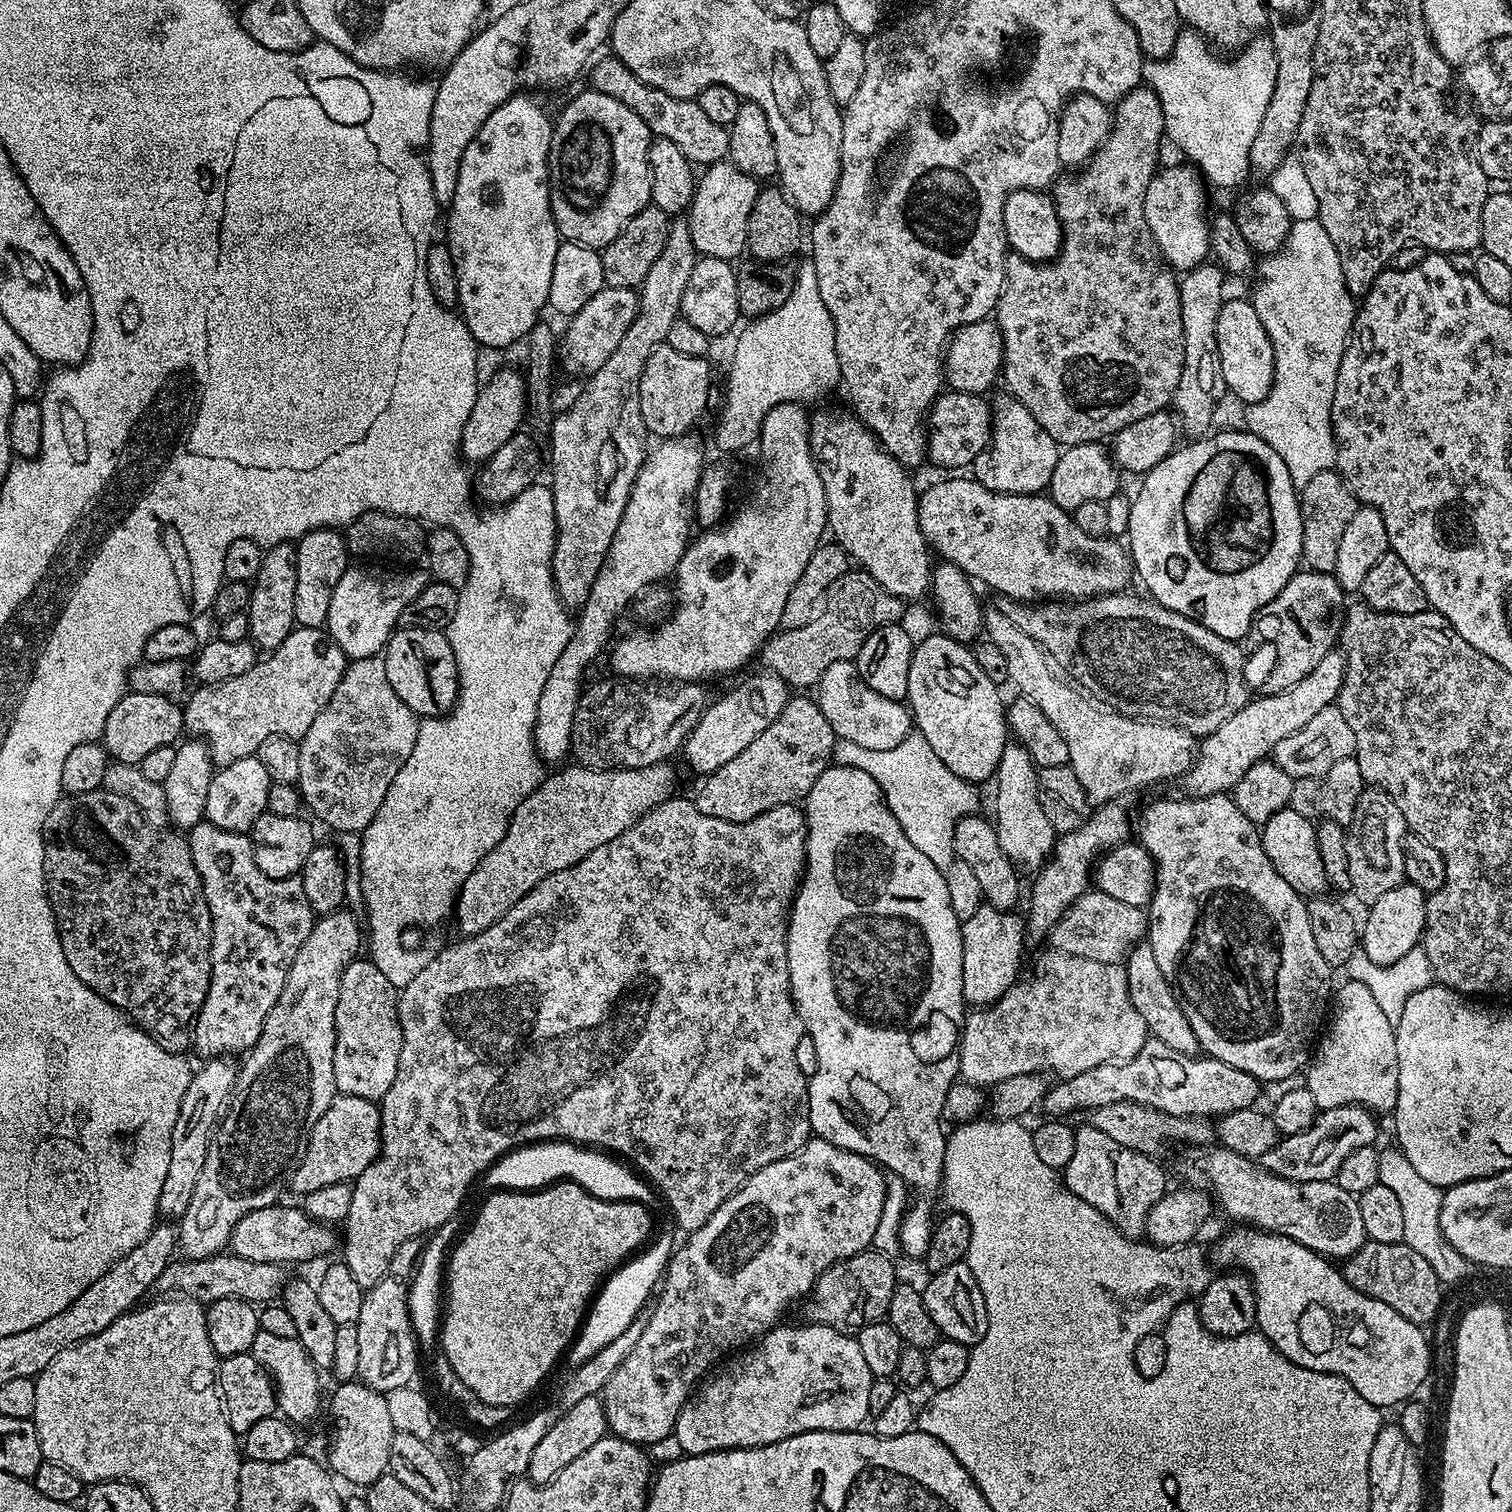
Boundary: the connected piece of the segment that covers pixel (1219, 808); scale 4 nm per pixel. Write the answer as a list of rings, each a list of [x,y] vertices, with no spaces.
[[[1222,792],[1213,796],[1180,794],[1177,800],[1156,800],[1153,804],[1145,806],[1144,813],[1140,816],[1138,843],[1152,855],[1152,861],[1156,863],[1156,888],[1146,909],[1146,943],[1154,950],[1154,959],[1162,969],[1162,974],[1166,974],[1166,982],[1176,995],[1182,1014],[1186,1014],[1186,1022],[1190,1030],[1194,1030],[1201,1049],[1213,1060],[1226,1062],[1226,1066],[1234,1066],[1234,1070],[1246,1070],[1246,1074],[1261,1082],[1297,1075],[1309,1063],[1310,1053],[1325,1023],[1326,1013],[1330,1008],[1330,997],[1334,992],[1334,969],[1326,962],[1326,958],[1322,958],[1322,953],[1314,943],[1305,897],[1299,896],[1294,886],[1290,886],[1290,882],[1286,882],[1286,878],[1282,878],[1282,874],[1274,870],[1270,858],[1266,858],[1260,828],[1253,820],[1246,818],[1242,810],[1238,810],[1231,795]]]

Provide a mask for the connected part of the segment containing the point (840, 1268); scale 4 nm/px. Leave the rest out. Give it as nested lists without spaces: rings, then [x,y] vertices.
[[[869,1250],[830,1266],[816,1280],[816,1284],[803,1301],[803,1319],[810,1324],[830,1326],[839,1332],[855,1334],[866,1322],[880,1322],[888,1315],[890,1298],[898,1283],[893,1257],[883,1252]]]

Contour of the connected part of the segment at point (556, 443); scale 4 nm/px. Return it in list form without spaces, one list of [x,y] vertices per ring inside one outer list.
[[[673,219],[668,229],[666,246],[662,246],[662,254],[658,254],[658,262],[654,262],[654,266],[650,266],[650,274],[646,274],[643,284],[638,289],[640,305],[638,306],[638,314],[634,318],[630,330],[626,330],[626,334],[622,334],[622,342],[618,342],[618,346],[614,349],[614,354],[610,354],[610,358],[606,358],[606,362],[602,362],[602,366],[598,366],[598,370],[587,377],[585,384],[588,385],[585,386],[584,393],[573,402],[568,410],[563,413],[557,413],[554,421],[552,421],[552,427],[548,432],[550,448],[552,450],[552,480],[550,479],[550,487],[552,489],[552,497],[554,498],[554,518],[556,519],[556,545],[554,546],[554,554],[552,555],[552,581],[556,587],[556,599],[563,602],[565,609],[579,609],[589,596],[594,578],[597,577],[602,564],[607,560],[609,547],[612,545],[618,523],[621,522],[622,514],[625,512],[626,502],[629,501],[629,495],[632,493],[633,482],[637,478],[638,470],[644,464],[648,448],[646,443],[644,444],[646,429],[644,427],[644,419],[642,418],[642,410],[640,409],[640,379],[642,378],[642,370],[646,366],[646,358],[650,358],[653,350],[667,341],[670,334],[670,326],[674,326],[674,322],[681,315],[680,303],[682,302],[682,294],[690,282],[690,274],[694,270],[697,259],[698,253],[694,242],[690,238],[687,219]]]

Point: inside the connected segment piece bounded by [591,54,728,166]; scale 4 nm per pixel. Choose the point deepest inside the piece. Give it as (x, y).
(704, 141)

